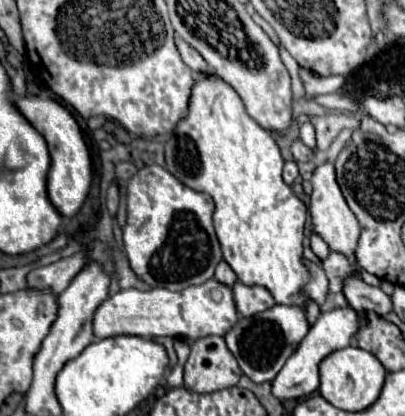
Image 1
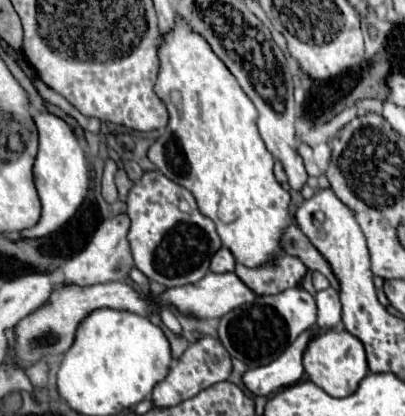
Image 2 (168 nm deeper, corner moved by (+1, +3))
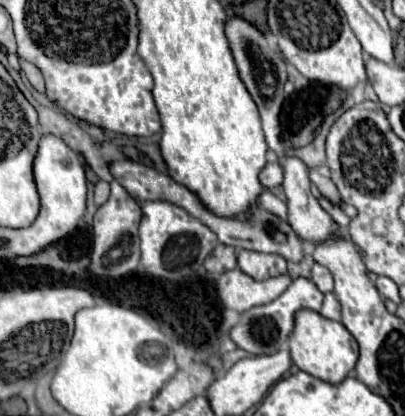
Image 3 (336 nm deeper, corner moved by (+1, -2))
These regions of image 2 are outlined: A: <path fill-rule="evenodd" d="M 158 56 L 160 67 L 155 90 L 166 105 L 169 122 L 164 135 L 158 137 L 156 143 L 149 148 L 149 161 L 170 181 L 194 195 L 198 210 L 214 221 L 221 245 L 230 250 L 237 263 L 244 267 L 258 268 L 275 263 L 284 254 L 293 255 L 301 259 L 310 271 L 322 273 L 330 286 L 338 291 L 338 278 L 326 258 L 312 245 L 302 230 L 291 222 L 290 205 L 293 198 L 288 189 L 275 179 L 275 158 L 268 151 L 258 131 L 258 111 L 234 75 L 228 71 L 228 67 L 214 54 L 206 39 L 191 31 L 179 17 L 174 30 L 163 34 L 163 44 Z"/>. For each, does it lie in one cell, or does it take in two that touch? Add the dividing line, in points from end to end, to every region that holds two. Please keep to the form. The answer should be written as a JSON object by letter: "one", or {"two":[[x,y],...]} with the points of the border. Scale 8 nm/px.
{"A":{"two":[[291,222],[283,232],[281,240],[285,253]]}}

